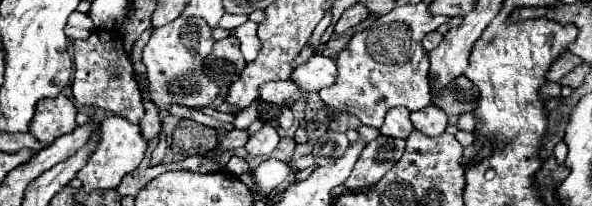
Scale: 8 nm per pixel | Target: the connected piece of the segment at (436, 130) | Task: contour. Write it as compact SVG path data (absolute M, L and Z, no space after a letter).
M429 104L427 108L423 110L417 110L417 112L411 112L411 122L413 126L423 132L425 136L439 136L445 132L447 128L447 116L445 112L435 106L435 104Z

